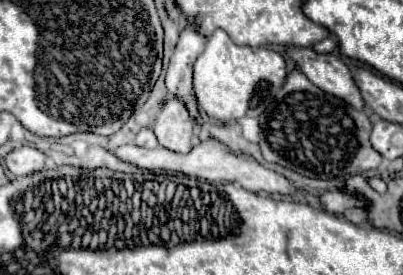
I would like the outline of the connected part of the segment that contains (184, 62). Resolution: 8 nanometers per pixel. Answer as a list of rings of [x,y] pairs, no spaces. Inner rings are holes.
[[[185,26],[185,30],[179,36],[179,44],[171,56],[167,78],[165,78],[167,90],[185,102],[187,110],[195,120],[201,118],[191,88],[191,66],[195,58],[203,52],[203,46],[205,46],[205,36],[197,34],[193,26]]]

